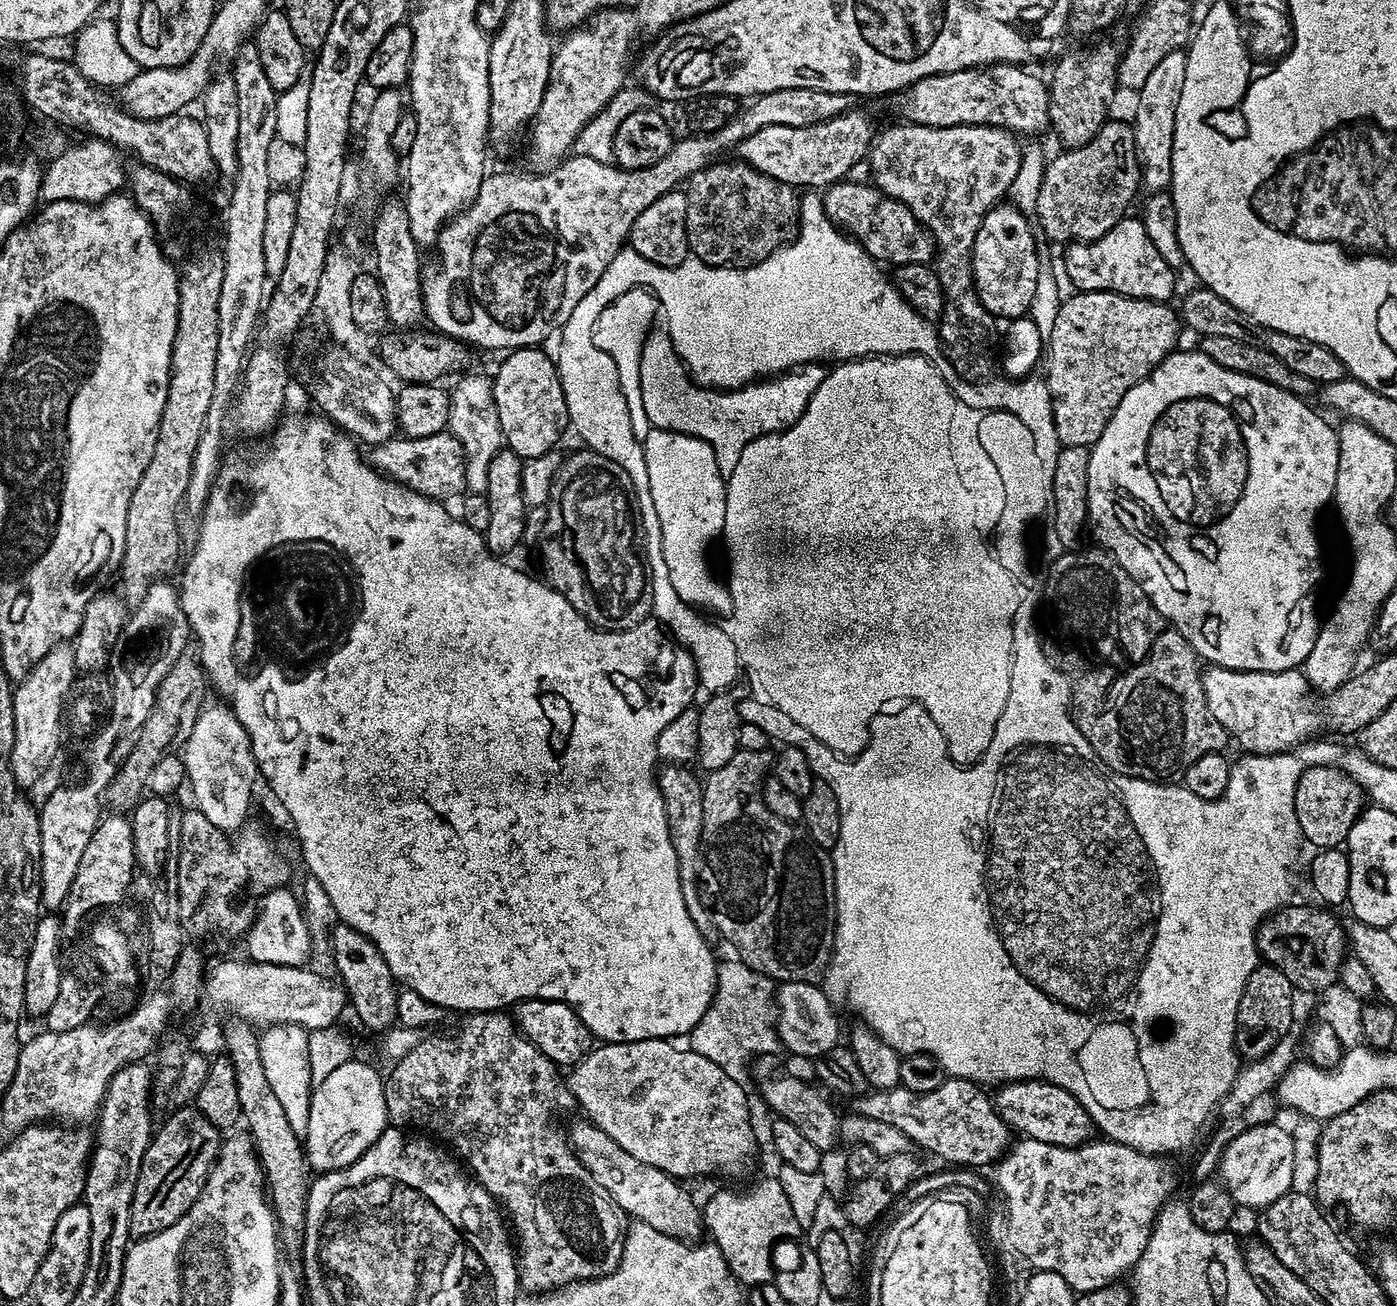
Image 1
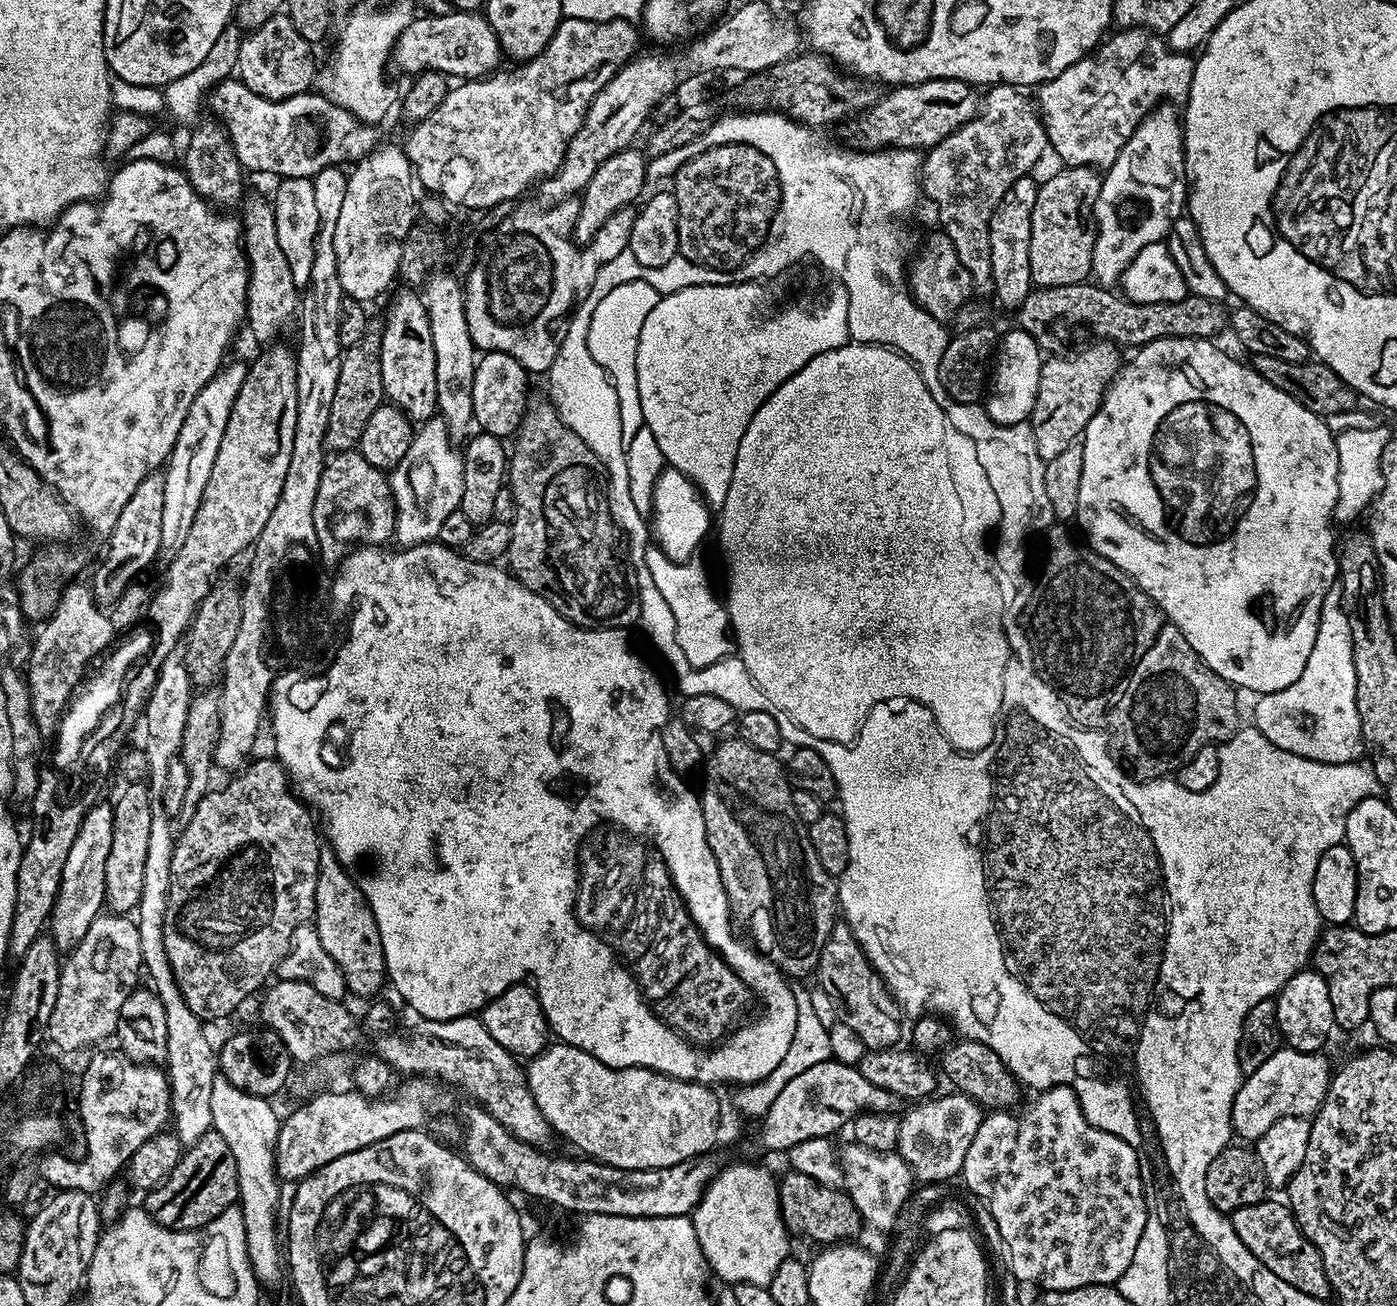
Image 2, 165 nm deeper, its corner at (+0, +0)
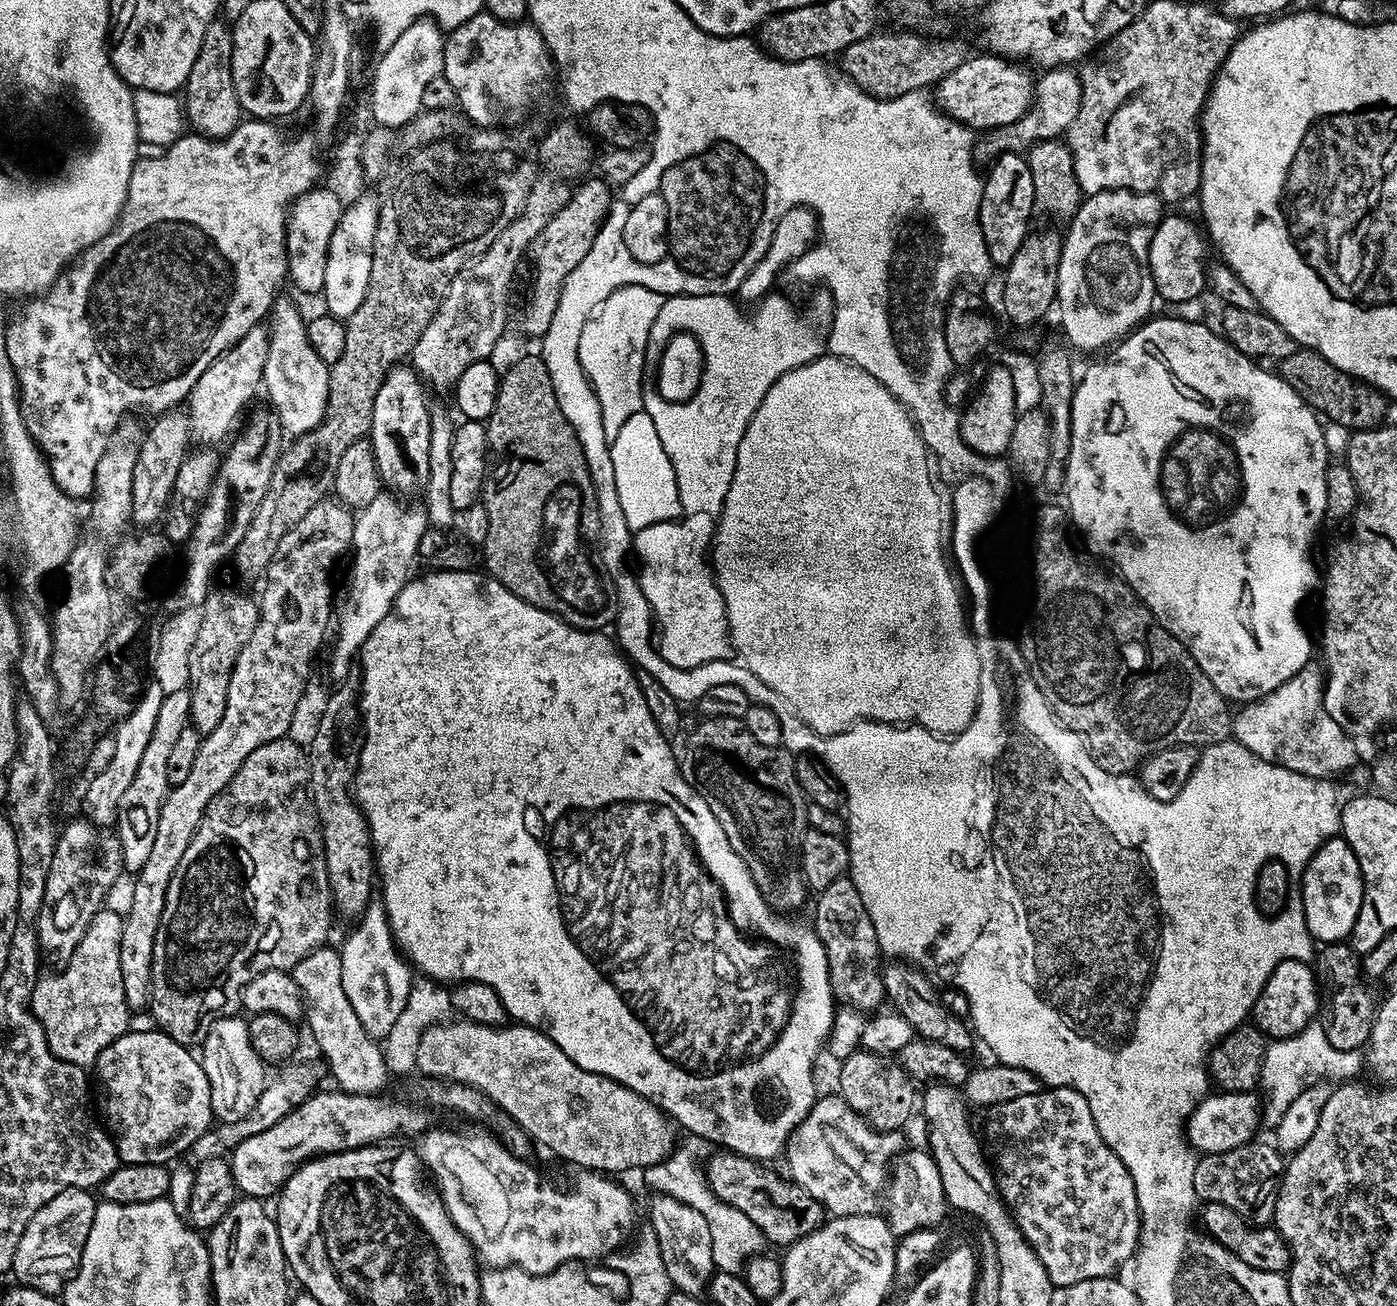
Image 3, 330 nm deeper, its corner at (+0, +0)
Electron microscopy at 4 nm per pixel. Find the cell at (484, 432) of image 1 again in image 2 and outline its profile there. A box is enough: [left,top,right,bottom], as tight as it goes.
[390,414,464,548]

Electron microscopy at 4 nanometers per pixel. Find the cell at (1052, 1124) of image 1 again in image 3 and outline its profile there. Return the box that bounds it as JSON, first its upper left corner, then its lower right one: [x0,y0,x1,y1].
[882,962,974,1054]

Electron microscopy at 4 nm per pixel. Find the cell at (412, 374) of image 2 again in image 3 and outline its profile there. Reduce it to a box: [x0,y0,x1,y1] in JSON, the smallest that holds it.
[368,364,432,493]

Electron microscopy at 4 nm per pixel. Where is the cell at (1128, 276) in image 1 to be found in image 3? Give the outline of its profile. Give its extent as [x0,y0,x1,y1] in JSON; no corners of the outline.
[1150,215,1206,304]

